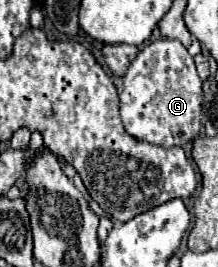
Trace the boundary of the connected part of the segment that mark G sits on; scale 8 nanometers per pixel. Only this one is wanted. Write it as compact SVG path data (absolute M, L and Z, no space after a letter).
M158 39L148 43L138 57L128 67L124 75L124 91L120 93L120 119L128 135L158 145L158 147L182 147L190 143L200 133L200 115L202 115L202 81L198 77L192 55L180 41Z

